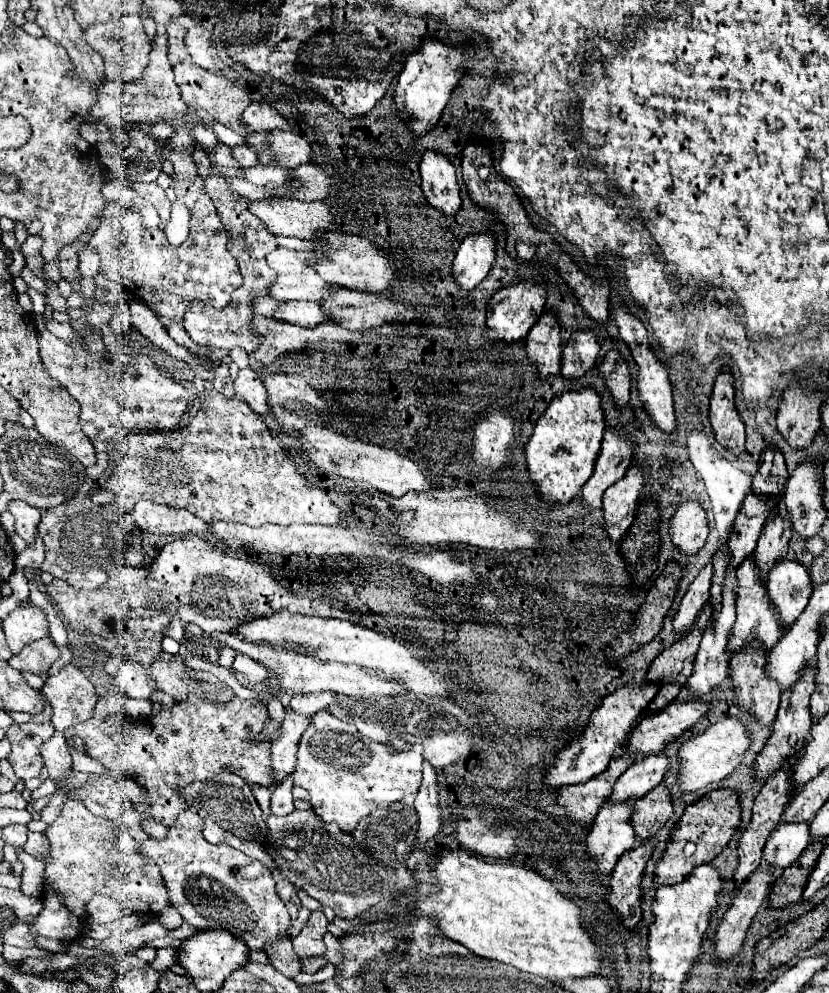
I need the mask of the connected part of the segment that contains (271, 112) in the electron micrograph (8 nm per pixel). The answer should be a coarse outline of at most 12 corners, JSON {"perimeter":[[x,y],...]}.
{"perimeter":[[250,104],[240,122],[252,132],[288,130],[270,104]]}

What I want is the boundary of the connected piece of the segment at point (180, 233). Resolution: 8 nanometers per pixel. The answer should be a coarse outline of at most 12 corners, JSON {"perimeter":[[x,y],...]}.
{"perimeter":[[176,202],[166,224],[170,244],[188,238],[190,212]]}

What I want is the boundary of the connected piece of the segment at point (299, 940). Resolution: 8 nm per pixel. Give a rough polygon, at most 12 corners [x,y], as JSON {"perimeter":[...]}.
{"perimeter":[[312,914],[314,926],[304,926],[292,938],[300,958],[322,956],[326,918]]}

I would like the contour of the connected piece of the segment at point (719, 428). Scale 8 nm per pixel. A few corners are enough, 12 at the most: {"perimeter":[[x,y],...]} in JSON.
{"perimeter":[[728,370],[716,378],[708,416],[720,446],[744,452],[744,424]]}

